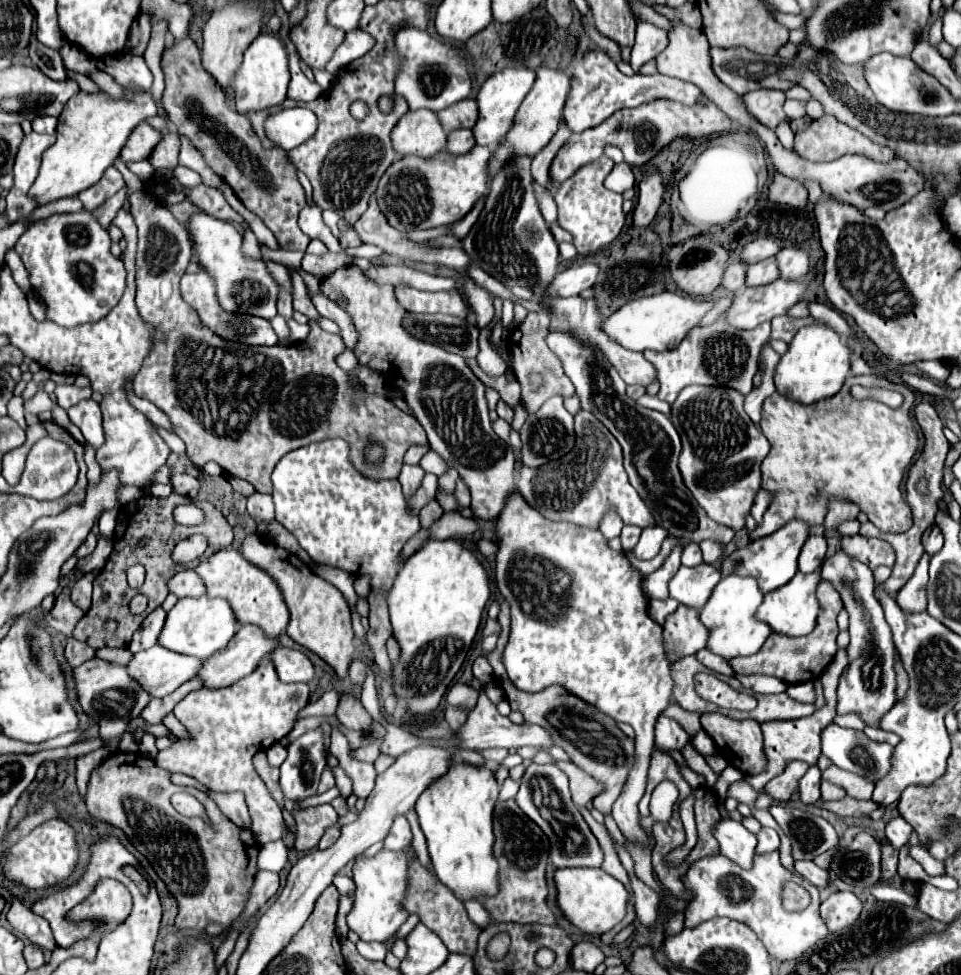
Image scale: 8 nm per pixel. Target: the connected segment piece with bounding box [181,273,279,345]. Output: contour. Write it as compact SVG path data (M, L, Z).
M185 273L181 277L181 295L183 299L189 299L189 305L201 313L201 323L211 329L215 335L235 341L235 343L245 343L245 345L275 345L279 339L271 327L269 321L245 313L229 313L225 311L219 301L217 301L217 291L215 291L215 281L209 273Z

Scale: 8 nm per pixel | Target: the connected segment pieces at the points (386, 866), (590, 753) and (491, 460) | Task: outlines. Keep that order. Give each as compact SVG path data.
M381 849L373 859L359 857L353 867L353 881L357 885L355 907L347 915L349 929L355 931L363 941L387 941L409 917L401 909L401 899L405 893L405 853Z
M507 601L501 603L499 623L501 623L501 635L499 635L495 651L489 657L489 663L491 663L493 671L495 671L497 683L505 691L505 697L507 697L511 709L523 713L525 723L541 725L543 729L547 729L551 739L553 739L553 743L557 747L561 747L579 769L583 769L593 779L603 783L603 791L593 799L593 807L599 809L603 815L607 815L611 811L611 805L615 803L617 795L621 793L621 787L625 783L625 775L627 775L629 767L633 765L633 739L629 739L617 727L617 723L613 719L609 719L609 715L597 711L587 701L583 701L577 695L569 693L561 685L553 685L553 687L547 687L547 689L537 691L537 693L519 691L511 683L511 679L507 677L507 671L505 671L503 661L501 661L503 659L503 649L505 649L507 637L509 637L509 623L511 623L511 613L509 613L509 603Z
M349 265L337 269L321 289L331 301L335 289L347 299L347 305L339 305L353 317L359 331L359 343L355 349L357 359L379 373L387 373L393 385L405 393L405 401L423 425L431 449L439 453L449 467L457 469L469 487L471 511L475 517L497 519L509 497L517 491L513 479L515 455L513 449L495 435L489 423L485 385L473 375L463 357L407 335L401 327L401 315L405 315L405 309L397 303L393 287L369 283L359 267Z

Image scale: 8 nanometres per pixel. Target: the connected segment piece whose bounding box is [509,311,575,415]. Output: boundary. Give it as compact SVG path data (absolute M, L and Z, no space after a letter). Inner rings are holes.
M529 311L527 317L525 317L525 321L519 324L519 327L513 331L513 335L509 339L509 343L511 343L509 351L511 351L511 357L513 357L513 371L515 371L515 377L517 377L519 385L521 385L521 401L523 401L523 405L525 405L525 409L527 409L529 415L533 415L545 403L545 399L549 399L555 393L559 393L563 397L565 395L569 397L569 395L575 393L573 383L569 383L569 377L563 373L561 361L553 355L553 351L545 343L545 335L549 333L547 327L549 327L549 319L545 319L545 315L541 315L537 311ZM531 371L539 373L543 377L543 381L545 381L545 385L541 387L541 391L531 391L529 381L527 381L527 375Z

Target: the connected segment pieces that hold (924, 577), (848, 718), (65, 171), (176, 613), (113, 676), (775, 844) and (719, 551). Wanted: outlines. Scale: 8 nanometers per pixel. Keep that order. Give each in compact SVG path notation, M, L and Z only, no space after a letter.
M925 553L919 559L913 577L897 593L897 603L901 603L905 611L925 611L927 609L927 589L925 589L929 581L927 567L929 567L929 555Z
M849 713L849 715L837 715L833 722L841 727L857 729L858 731L863 731L867 727L865 721L859 715L853 715L853 713Z
M101 89L97 93L79 91L69 103L65 103L63 113L59 115L57 141L43 153L43 163L33 183L33 195L37 195L43 205L61 197L73 197L91 187L119 157L131 131L155 115L157 103L153 95L143 89L125 89L119 99L113 99Z
M207 595L197 599L185 597L179 599L177 605L167 613L165 627L159 635L159 645L163 645L169 651L179 651L193 657L209 657L215 651L223 649L237 629L237 617L225 599L211 599Z
M97 657L77 667L75 679L77 679L77 693L83 711L99 723L101 737L107 739L107 749L117 749L117 739L127 729L125 721L139 715L149 705L149 701L153 699L151 693L145 691L141 683L129 675L127 665L109 663Z
M763 827L759 833L757 833L757 853L763 855L763 853L771 853L771 851L777 851L779 849L779 833L775 829L769 829L769 827Z
M705 539L699 543L701 547L701 553L703 553L703 561L705 563L717 563L719 559L723 559L727 553L725 553L725 545L719 543L719 541L713 541L713 539Z

